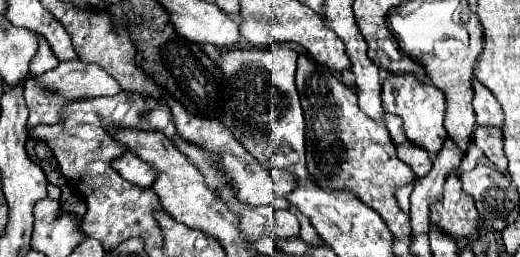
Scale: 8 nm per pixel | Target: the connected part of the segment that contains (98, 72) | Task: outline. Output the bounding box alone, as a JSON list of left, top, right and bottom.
[37,59,123,99]

